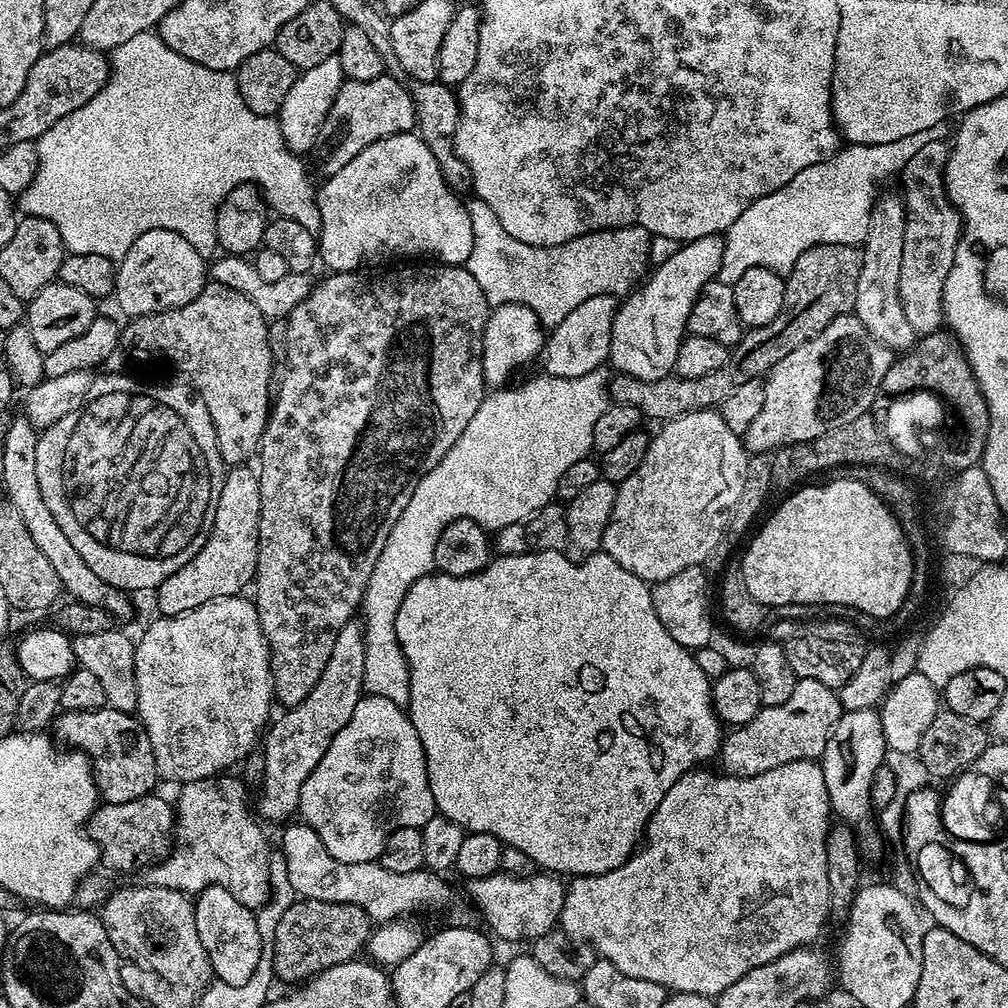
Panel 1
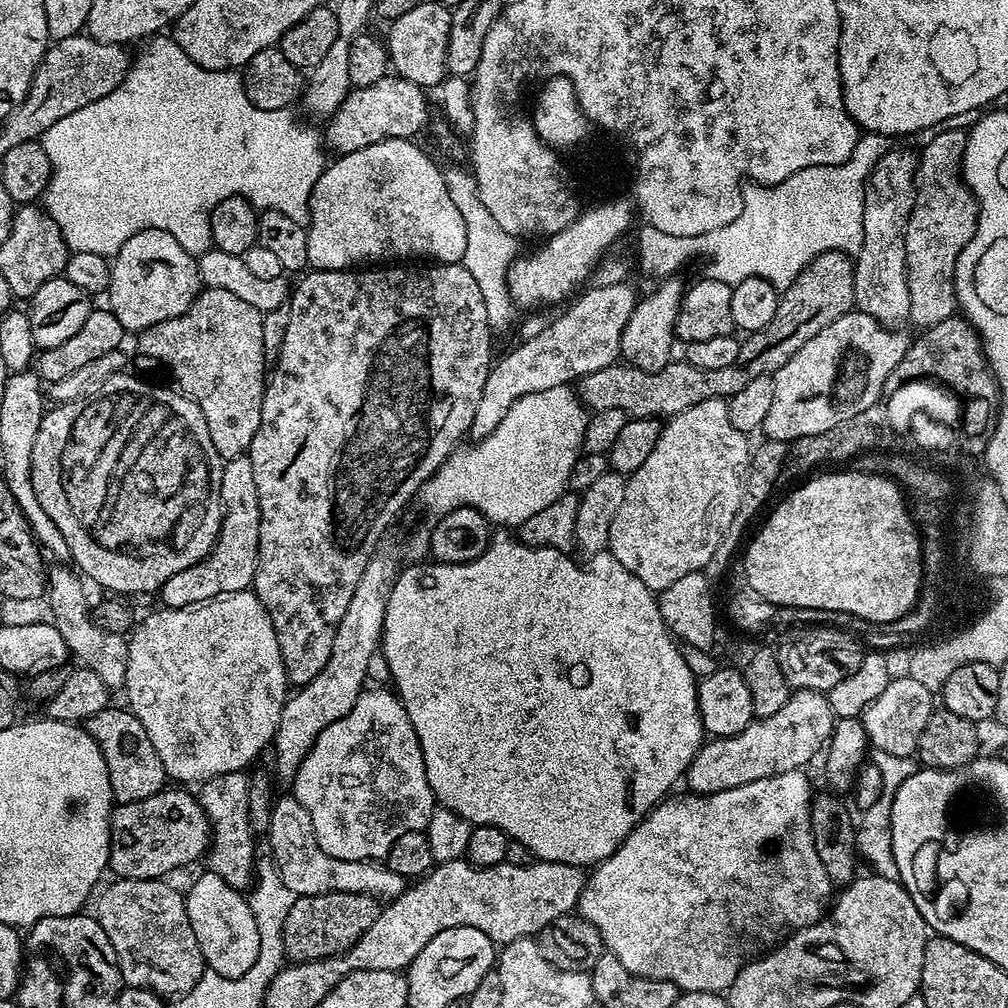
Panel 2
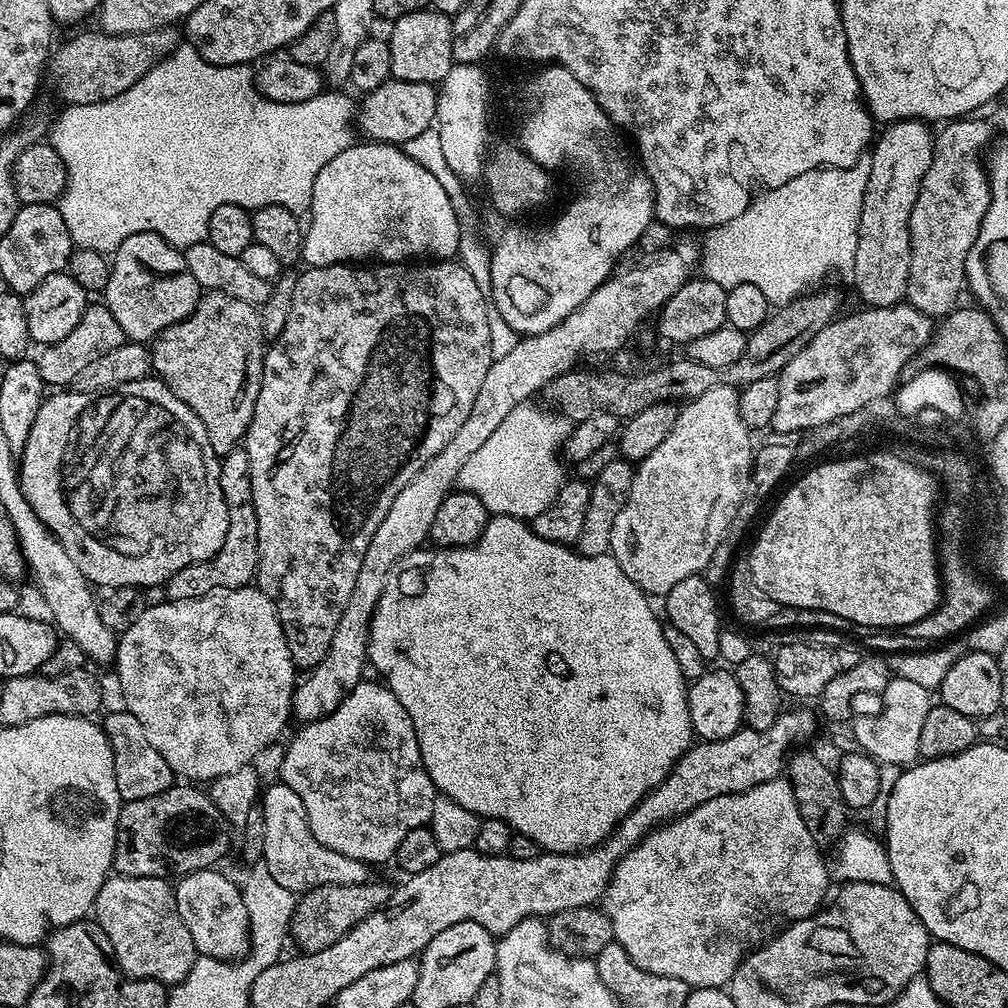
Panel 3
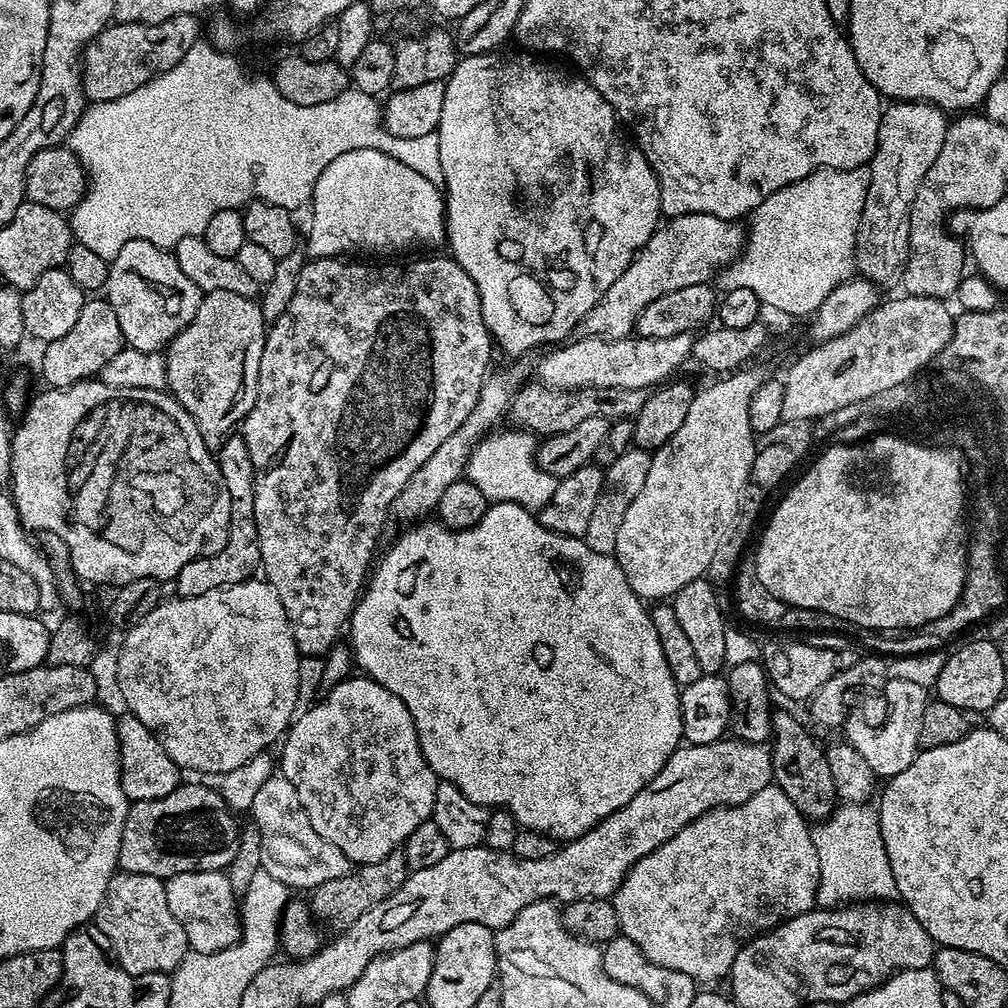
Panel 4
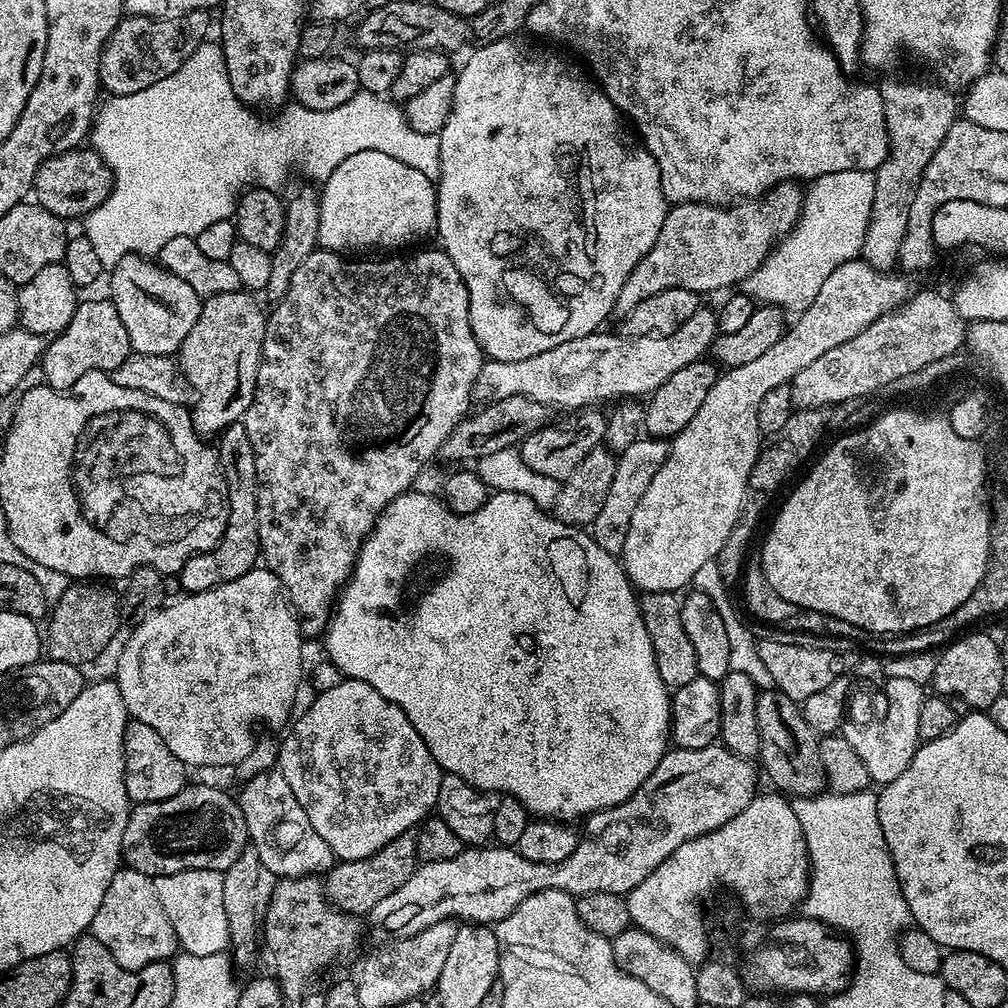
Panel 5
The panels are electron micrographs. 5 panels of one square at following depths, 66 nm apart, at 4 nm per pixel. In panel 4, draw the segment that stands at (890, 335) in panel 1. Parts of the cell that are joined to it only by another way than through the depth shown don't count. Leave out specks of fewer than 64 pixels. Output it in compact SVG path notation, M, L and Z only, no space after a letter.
M898 100L889 103L880 113L878 146L872 155L871 164L867 165L870 186L866 190L866 206L862 206L862 218L858 222L856 235L856 272L871 284L883 286L895 280L897 283L904 275L910 242L910 210L922 186L922 178L926 178L926 170L934 166L934 158L938 158L938 153L942 151L949 123L943 108L936 108L925 100Z

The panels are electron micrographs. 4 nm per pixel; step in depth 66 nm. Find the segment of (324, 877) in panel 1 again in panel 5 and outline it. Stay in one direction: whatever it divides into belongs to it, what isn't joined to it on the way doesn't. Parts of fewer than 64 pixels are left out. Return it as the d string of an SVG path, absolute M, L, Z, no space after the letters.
M280 771L262 772L254 778L243 781L242 787L244 789L241 790L240 796L238 795L238 803L246 818L248 839L251 847L258 850L258 858L266 872L271 872L276 878L316 876L327 873L328 869L337 863L336 855L330 850L330 846L326 846L326 842L318 838L318 830L310 826L310 818L306 818L306 810L298 806L298 798L294 798L294 790L290 790L290 782L282 778Z

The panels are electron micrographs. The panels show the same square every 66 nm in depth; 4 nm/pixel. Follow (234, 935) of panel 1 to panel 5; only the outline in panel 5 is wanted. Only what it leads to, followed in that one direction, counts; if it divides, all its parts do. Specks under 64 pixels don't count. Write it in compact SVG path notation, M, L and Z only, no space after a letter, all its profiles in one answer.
M186 870L173 876L157 876L154 879L154 890L158 890L158 902L162 902L162 910L166 910L166 918L170 918L170 926L174 926L176 943L190 954L218 954L229 947L230 922L226 920L226 909L222 903L222 872L214 870Z

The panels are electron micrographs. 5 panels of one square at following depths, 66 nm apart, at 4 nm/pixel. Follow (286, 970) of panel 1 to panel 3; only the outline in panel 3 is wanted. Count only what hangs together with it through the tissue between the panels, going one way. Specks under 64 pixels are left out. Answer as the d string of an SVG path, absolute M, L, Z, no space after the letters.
M375 882L311 888L297 899L296 909L292 911L291 943L296 943L301 953L326 950L326 946L334 946L334 942L338 942L338 938L342 938L351 928L356 928L358 922L387 904L389 895L390 888Z

